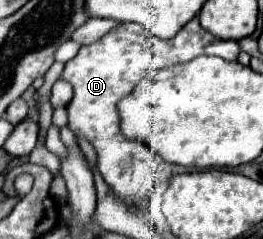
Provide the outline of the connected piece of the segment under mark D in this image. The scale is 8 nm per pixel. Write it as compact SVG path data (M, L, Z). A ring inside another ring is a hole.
M193 18L189 24L185 24L171 40L161 40L139 24L119 24L95 44L81 46L79 54L65 64L61 78L67 80L75 90L75 96L67 106L69 128L83 134L93 144L105 184L127 208L137 206L153 188L159 158L145 144L127 140L121 134L117 102L127 96L149 72L185 64L203 54L237 60L239 46L235 40L221 40L209 34L205 28L201 28L199 18Z

